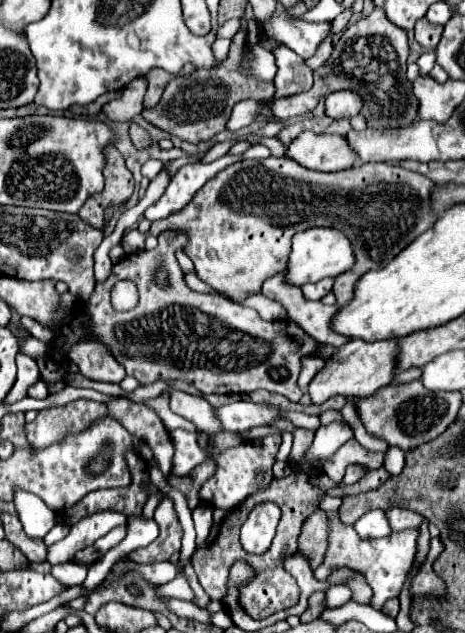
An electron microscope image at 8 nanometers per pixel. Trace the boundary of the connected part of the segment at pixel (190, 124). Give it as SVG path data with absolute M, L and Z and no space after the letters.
M239 29L235 33L235 37L231 39L229 55L219 67L201 69L201 71L193 71L189 75L173 77L167 83L159 105L153 109L143 109L143 113L141 113L143 119L169 135L175 135L189 143L199 143L199 141L209 141L213 135L217 135L225 129L225 123L227 123L235 103L239 103L243 99L273 99L275 97L273 83L265 83L265 81L257 81L257 79L251 81L249 77L241 75L241 71L239 71L239 63L245 55L245 45L247 45L245 37L247 37L245 29Z

